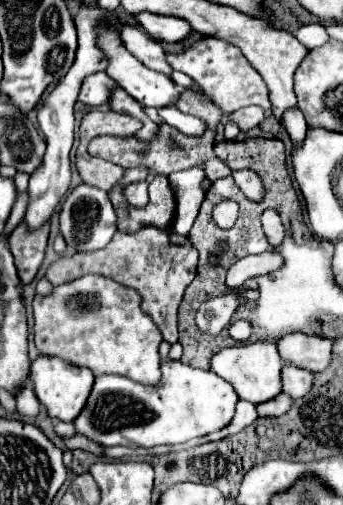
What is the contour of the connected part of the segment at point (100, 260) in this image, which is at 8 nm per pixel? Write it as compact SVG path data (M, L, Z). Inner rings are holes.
M153 226L141 228L135 234L123 234L117 232L111 240L111 244L97 252L83 252L73 254L57 260L47 270L47 280L51 284L67 284L73 282L85 274L101 274L107 276L123 286L135 288L143 296L143 310L151 314L155 324L159 326L163 340L169 344L177 342L177 308L181 304L185 288L193 282L197 270L197 250L191 246L187 236L179 236L173 228L159 230ZM135 246L157 246L151 256L147 254L147 260L135 262Z

